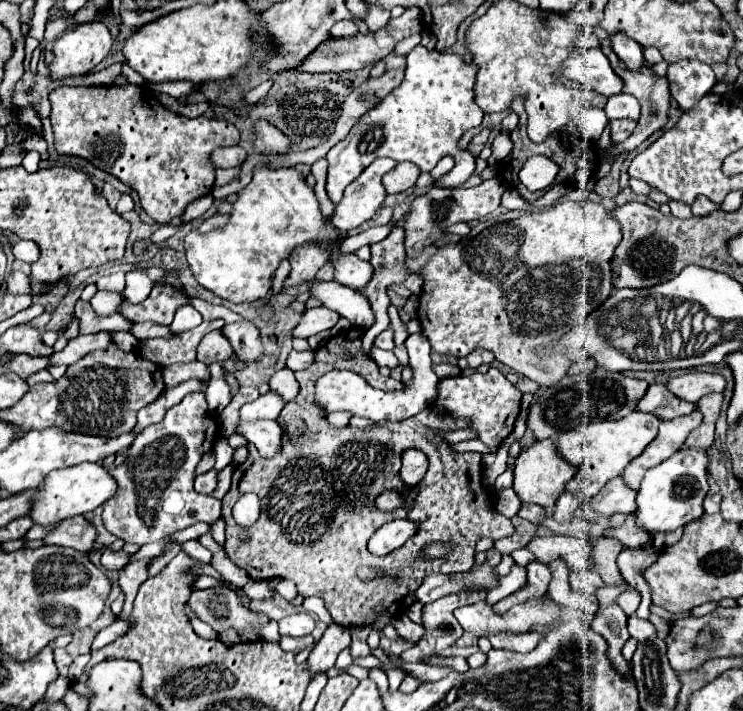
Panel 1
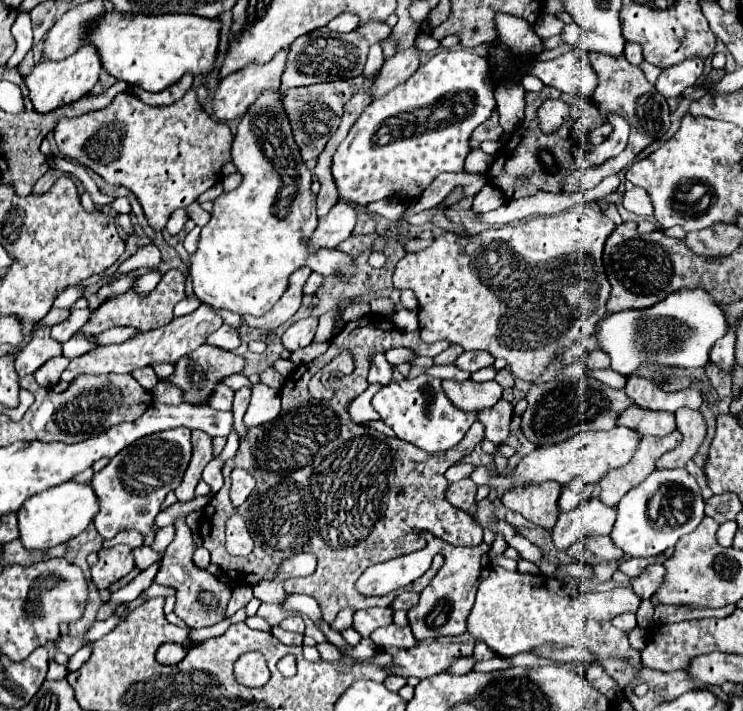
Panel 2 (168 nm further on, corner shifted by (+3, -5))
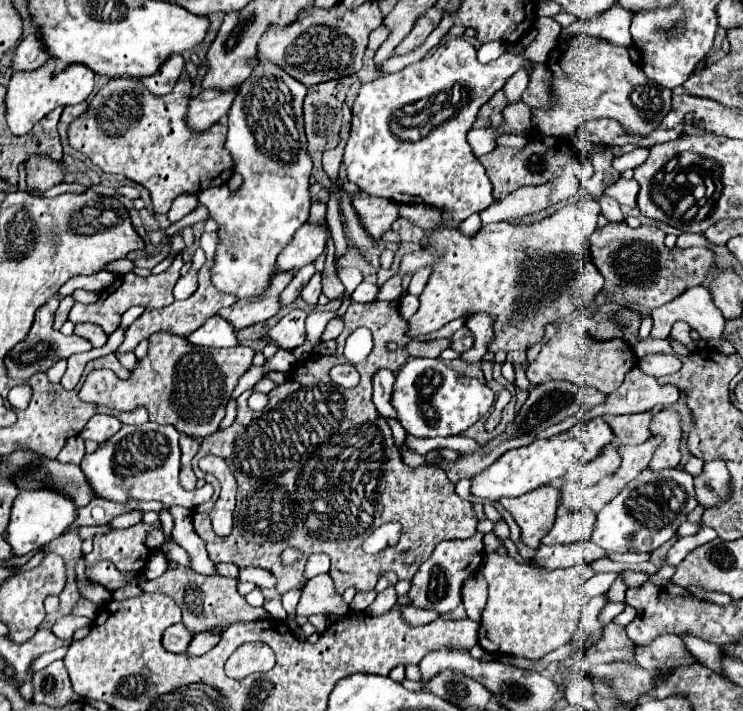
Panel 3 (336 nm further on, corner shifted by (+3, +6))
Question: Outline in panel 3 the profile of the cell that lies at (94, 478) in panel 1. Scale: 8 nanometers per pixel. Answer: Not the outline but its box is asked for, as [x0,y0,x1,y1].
[3,490,77,556]

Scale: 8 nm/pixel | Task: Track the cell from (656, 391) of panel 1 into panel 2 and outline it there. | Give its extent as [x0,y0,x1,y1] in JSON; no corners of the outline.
[617,405,677,437]

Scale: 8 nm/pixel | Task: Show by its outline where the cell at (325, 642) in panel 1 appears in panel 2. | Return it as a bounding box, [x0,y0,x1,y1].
[331,609,353,633]

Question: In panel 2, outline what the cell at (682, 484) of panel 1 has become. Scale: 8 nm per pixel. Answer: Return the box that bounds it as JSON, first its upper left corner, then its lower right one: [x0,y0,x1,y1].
[611,469,703,557]

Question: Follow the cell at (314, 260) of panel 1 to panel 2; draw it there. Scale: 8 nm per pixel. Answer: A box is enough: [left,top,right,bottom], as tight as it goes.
[243,267,311,329]

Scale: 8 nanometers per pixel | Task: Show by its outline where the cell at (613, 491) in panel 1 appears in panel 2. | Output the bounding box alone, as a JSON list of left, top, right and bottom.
[553,497,617,551]

